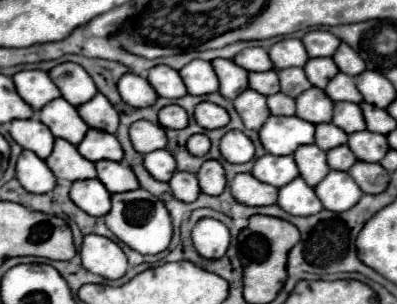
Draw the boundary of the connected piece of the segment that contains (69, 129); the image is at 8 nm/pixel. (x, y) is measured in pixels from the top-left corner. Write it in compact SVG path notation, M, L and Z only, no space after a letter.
M56 98L54 102L48 102L36 114L36 118L50 128L54 138L64 138L76 146L78 146L78 142L82 142L82 138L88 132L86 122L80 120L76 108L72 104L68 104L64 98Z

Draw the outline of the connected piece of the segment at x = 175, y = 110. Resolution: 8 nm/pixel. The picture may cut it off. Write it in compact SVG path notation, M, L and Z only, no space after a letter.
M172 104L172 106L164 106L164 108L158 112L158 120L160 120L160 126L164 126L164 128L182 130L182 128L186 128L186 124L188 124L188 114L186 114L184 108Z

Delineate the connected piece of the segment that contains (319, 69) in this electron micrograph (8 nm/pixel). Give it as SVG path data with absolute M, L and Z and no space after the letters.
M310 58L304 66L304 72L312 86L324 88L330 82L330 78L334 78L334 74L338 72L338 66L332 58Z

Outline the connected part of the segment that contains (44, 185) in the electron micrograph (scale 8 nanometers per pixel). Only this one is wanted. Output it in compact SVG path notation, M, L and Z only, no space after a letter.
M22 150L18 156L16 180L32 194L46 194L56 186L56 178L46 162L30 150Z

